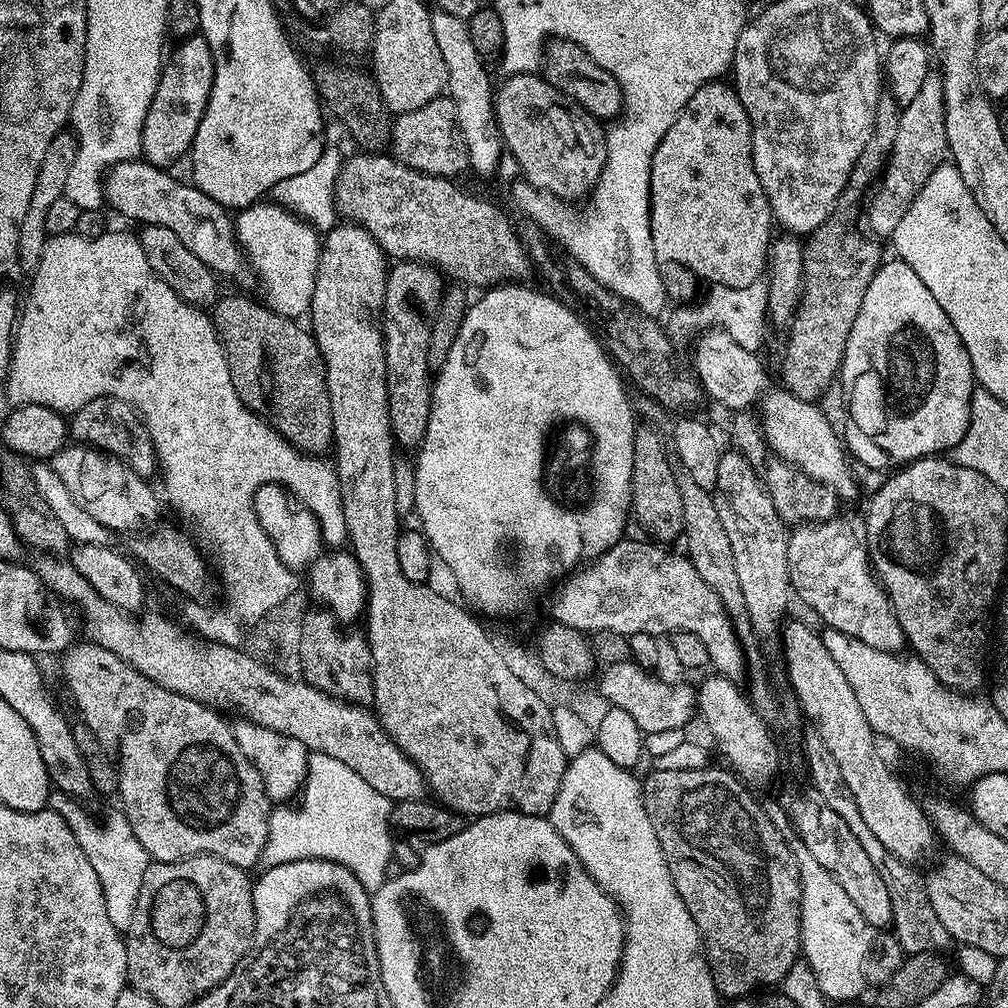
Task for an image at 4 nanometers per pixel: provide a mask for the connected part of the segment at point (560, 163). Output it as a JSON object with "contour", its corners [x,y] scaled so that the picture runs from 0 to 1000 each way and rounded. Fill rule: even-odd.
{"contour":[[[515,71],[513,75],[504,75],[501,83],[491,90],[492,123],[496,126],[496,138],[500,146],[512,158],[521,180],[530,187],[537,187],[553,194],[555,198],[564,200],[578,199],[586,195],[597,169],[601,165],[603,137],[600,128],[595,128],[596,120],[573,105],[562,93],[558,93],[539,74],[527,71]]]}

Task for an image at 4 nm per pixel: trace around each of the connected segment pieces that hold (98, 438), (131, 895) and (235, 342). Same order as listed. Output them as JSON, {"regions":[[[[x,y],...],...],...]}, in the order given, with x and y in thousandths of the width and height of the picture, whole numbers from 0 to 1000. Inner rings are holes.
{"regions":[[[[98,393],[69,413],[69,433],[72,438],[122,456],[134,471],[151,474],[156,471],[155,443],[143,422],[140,410],[132,402],[112,393]]],[[[59,784],[49,787],[47,801],[58,807],[69,819],[73,831],[77,831],[77,839],[89,851],[89,859],[93,859],[93,867],[97,867],[97,875],[101,875],[101,887],[105,891],[105,907],[109,907],[109,915],[120,927],[126,926],[129,915],[133,915],[133,903],[137,899],[137,887],[141,883],[141,871],[145,867],[149,856],[147,845],[133,831],[133,823],[129,815],[123,811],[122,805],[115,804],[103,813],[103,822],[96,827],[83,807],[78,793],[67,790]]],[[[222,294],[215,297],[208,313],[214,332],[228,363],[228,375],[236,395],[247,407],[265,416],[266,420],[289,438],[300,450],[321,450],[330,443],[329,408],[325,394],[325,380],[321,374],[321,357],[309,328],[289,313],[276,312],[265,301],[246,294]]]]}

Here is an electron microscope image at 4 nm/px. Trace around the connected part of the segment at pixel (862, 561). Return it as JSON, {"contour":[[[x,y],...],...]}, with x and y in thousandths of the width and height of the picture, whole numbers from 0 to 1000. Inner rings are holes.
{"contour":[[[830,510],[824,516],[787,523],[782,533],[782,561],[787,588],[800,602],[807,603],[820,622],[869,645],[890,649],[898,646],[895,621],[865,565],[856,511]]]}

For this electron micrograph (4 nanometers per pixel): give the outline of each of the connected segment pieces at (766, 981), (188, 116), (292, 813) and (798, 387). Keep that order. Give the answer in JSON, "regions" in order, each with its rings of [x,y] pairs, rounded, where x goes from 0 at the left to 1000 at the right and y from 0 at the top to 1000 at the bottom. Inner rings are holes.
{"regions":[[[[703,760],[696,764],[647,764],[643,771],[638,771],[639,799],[641,812],[645,812],[645,819],[649,819],[649,827],[653,827],[653,835],[657,839],[657,847],[661,851],[661,859],[665,863],[665,871],[669,871],[669,879],[681,895],[681,903],[685,903],[685,911],[694,924],[694,935],[698,938],[698,946],[702,957],[706,960],[708,978],[715,989],[733,990],[749,985],[751,982],[766,982],[777,977],[784,966],[784,958],[795,951],[794,938],[794,854],[791,846],[786,846],[782,833],[770,822],[770,817],[758,807],[758,802],[741,786],[739,775],[731,772],[721,761]]],[[[200,34],[185,36],[178,41],[175,49],[170,49],[159,69],[157,89],[153,93],[153,101],[149,101],[149,109],[143,122],[142,158],[154,167],[170,168],[174,159],[179,159],[190,150],[192,133],[196,133],[196,121],[200,121],[200,113],[204,113],[204,105],[208,97],[208,89],[212,85],[212,58],[204,38]]],[[[318,746],[309,747],[306,751],[306,771],[302,774],[302,781],[297,787],[295,802],[290,800],[274,800],[266,807],[266,826],[264,827],[264,839],[260,850],[261,856],[267,861],[292,855],[293,853],[326,853],[343,859],[355,875],[359,875],[362,883],[368,887],[374,885],[386,872],[385,856],[390,856],[389,839],[391,830],[387,820],[389,816],[390,795],[375,788],[363,772],[351,768],[347,760],[335,756],[335,752],[327,752],[327,748]]],[[[822,217],[820,222],[801,235],[798,242],[798,293],[780,329],[782,342],[778,345],[777,384],[792,395],[807,399],[814,396],[813,393],[824,383],[825,376],[830,376],[833,361],[837,358],[839,339],[843,335],[843,323],[847,323],[847,315],[851,315],[851,308],[855,308],[855,296],[859,296],[863,276],[867,276],[875,261],[873,246],[869,243],[872,241],[868,237],[862,236],[856,229],[853,231],[840,226],[829,217]]]]}

